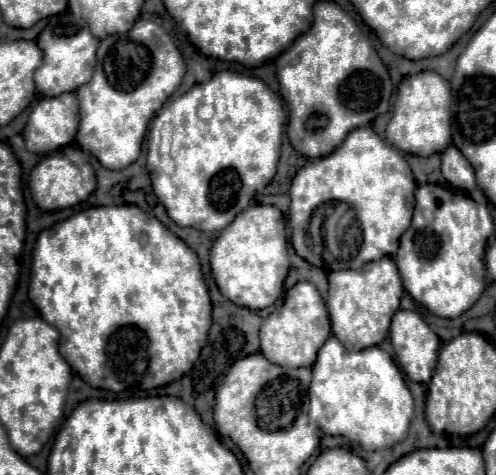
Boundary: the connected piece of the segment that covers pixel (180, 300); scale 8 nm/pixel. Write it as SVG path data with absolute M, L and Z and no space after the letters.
M97 206L39 234L29 298L59 334L59 352L93 388L153 390L179 380L195 364L211 328L211 298L197 254L139 206Z

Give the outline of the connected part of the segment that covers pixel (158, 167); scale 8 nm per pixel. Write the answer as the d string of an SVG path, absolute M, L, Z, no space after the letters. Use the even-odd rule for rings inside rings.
M217 72L207 84L197 84L189 92L185 92L183 96L169 100L151 120L149 138L147 138L147 170L151 176L153 192L159 198L159 202L165 206L169 218L177 226L189 226L189 228L195 228L201 232L221 232L225 226L229 226L235 220L235 216L241 214L249 206L253 196L273 180L273 176L277 172L279 156L281 156L281 136L283 136L285 120L287 120L287 116L285 116L285 108L283 108L281 98L263 80L259 80L255 76L237 74L237 72Z

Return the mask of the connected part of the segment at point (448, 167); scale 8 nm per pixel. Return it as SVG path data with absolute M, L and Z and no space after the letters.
M453 144L445 148L441 154L441 174L453 188L459 188L465 192L471 192L477 188L471 164Z

